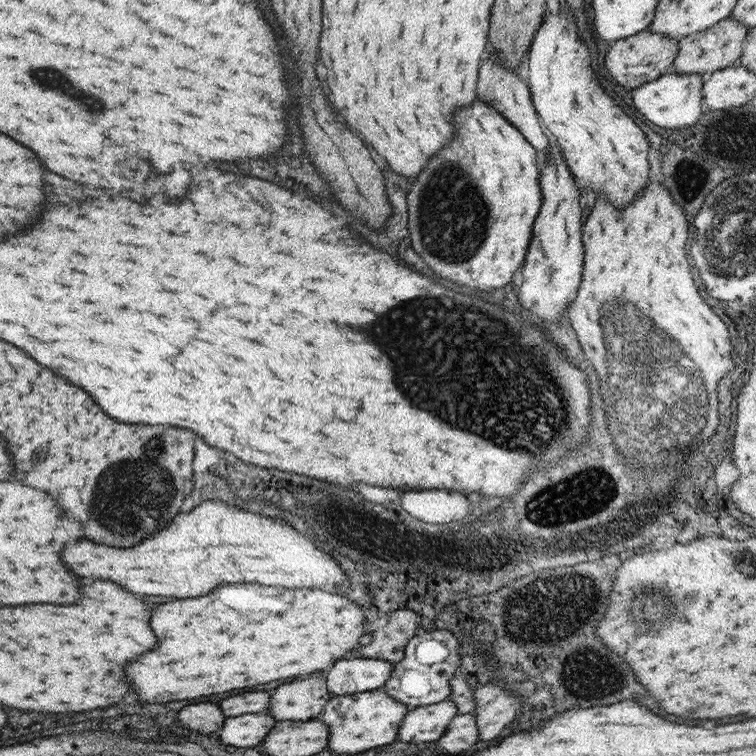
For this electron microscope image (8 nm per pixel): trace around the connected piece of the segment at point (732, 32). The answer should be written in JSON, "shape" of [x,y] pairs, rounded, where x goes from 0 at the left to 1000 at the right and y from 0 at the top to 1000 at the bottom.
{"shape":[[[962,22],[933,40],[899,50],[897,67],[885,94],[896,98],[926,98],[933,102],[970,85],[980,74],[981,58],[991,38],[984,32],[972,28],[970,22]]]}

